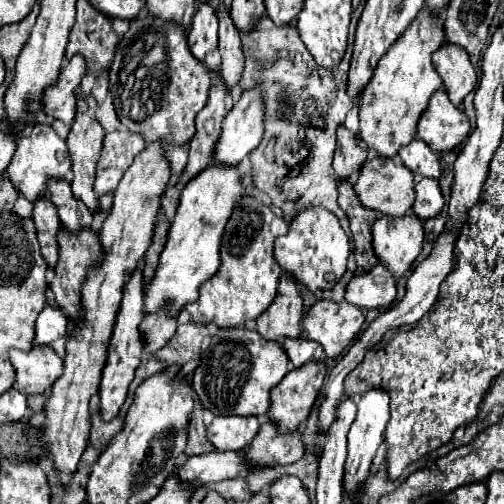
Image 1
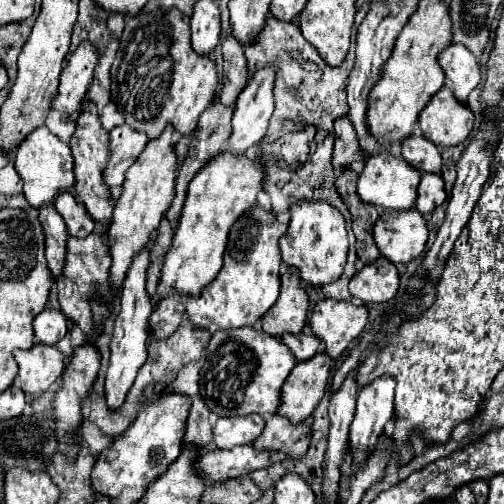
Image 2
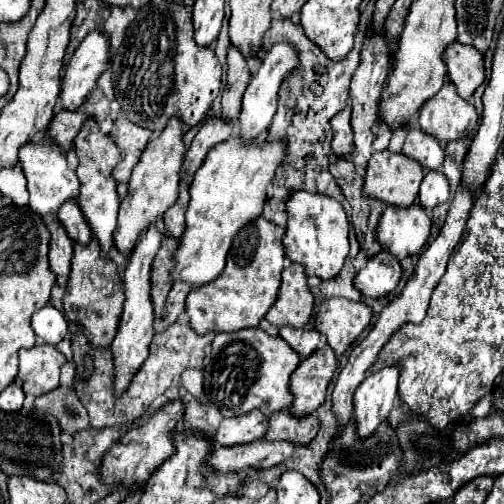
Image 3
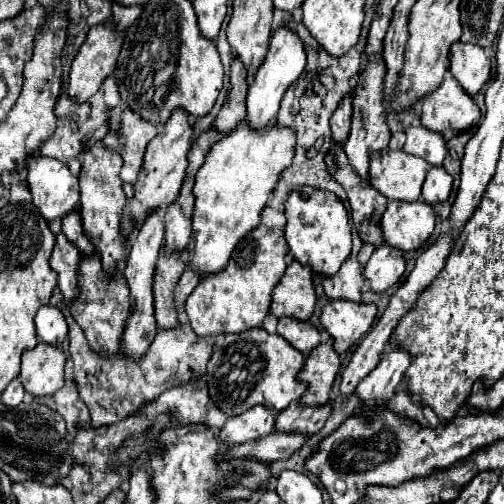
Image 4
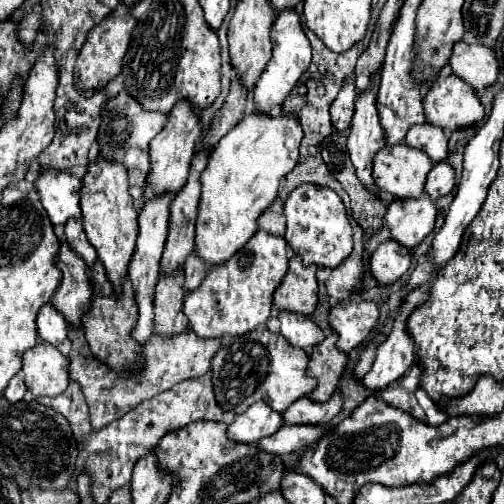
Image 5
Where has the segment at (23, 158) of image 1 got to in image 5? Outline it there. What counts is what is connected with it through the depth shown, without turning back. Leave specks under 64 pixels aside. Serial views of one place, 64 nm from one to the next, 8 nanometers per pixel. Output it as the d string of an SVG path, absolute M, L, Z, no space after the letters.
M42 168L34 186L52 224L66 224L68 218L80 220L80 178L70 172Z

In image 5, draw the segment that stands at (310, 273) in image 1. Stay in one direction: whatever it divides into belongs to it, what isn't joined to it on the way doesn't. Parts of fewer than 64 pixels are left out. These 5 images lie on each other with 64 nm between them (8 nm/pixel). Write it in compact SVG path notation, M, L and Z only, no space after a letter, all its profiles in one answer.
M302 184L292 190L284 202L286 214L286 242L302 258L304 264L336 268L352 252L352 228L346 208L336 192L330 188L316 188L316 184Z

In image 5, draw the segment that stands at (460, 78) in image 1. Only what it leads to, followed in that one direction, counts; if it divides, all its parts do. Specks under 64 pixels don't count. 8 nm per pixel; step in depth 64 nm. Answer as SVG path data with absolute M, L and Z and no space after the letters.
M462 40L454 44L450 68L474 90L482 90L494 84L500 74L500 64L496 60L494 50L484 48L480 44L466 44Z

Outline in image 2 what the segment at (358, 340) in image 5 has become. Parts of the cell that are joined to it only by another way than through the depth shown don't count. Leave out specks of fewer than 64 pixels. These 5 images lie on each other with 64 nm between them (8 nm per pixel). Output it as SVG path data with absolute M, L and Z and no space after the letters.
M320 300L310 316L310 330L326 344L326 354L336 360L362 334L368 320L364 304Z

